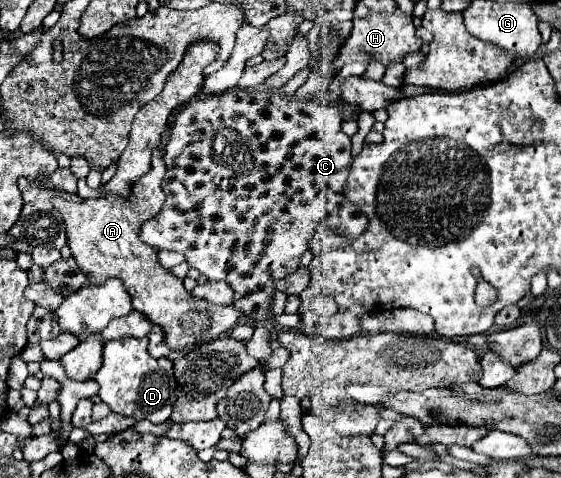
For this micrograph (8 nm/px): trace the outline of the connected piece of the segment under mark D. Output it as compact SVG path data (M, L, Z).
M123 337L107 341L103 347L103 367L95 373L95 381L99 383L99 397L107 403L115 413L135 417L137 421L151 421L155 425L167 421L175 403L177 381L173 375L171 359L155 359L147 351L149 339Z

